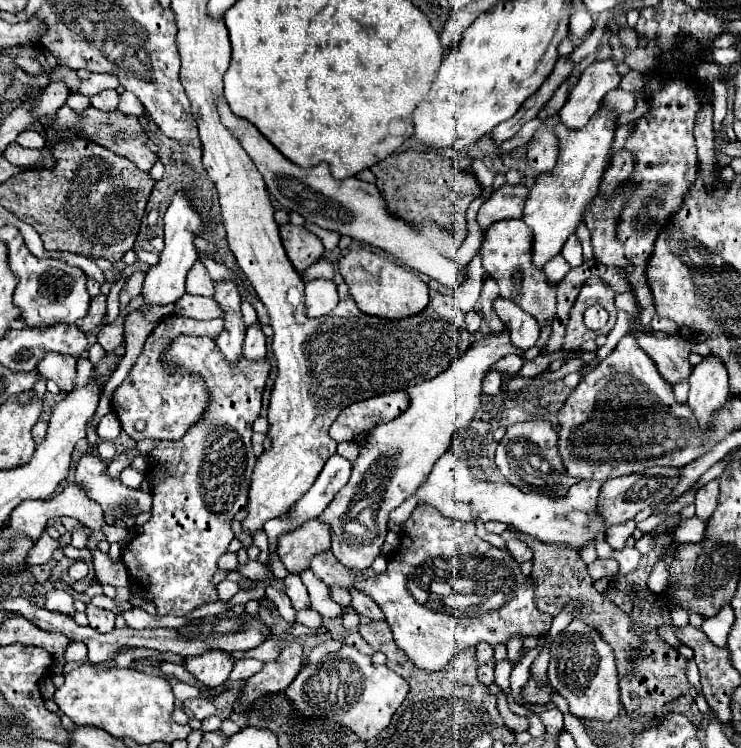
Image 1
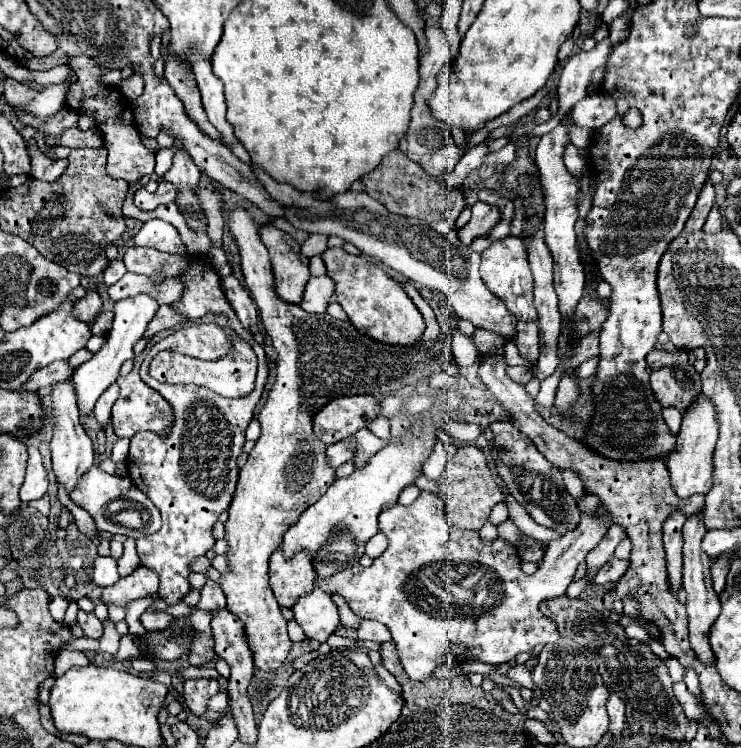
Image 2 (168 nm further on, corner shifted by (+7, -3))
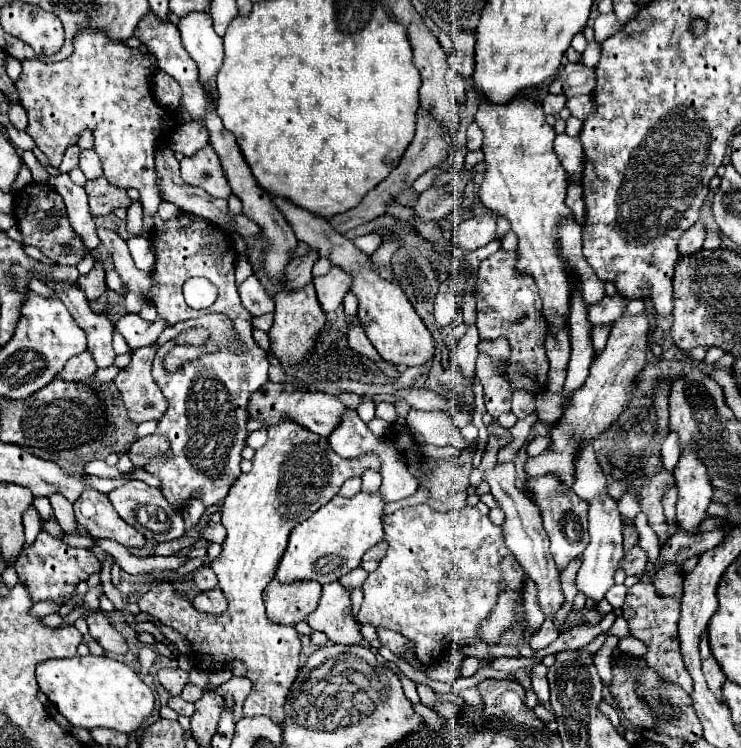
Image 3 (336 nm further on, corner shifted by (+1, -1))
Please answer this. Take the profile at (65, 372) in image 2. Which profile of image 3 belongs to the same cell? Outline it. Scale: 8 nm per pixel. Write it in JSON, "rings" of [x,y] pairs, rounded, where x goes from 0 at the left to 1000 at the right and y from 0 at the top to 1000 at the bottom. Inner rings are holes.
{"rings":[[[115,468],[112,473],[104,473],[101,479],[96,479],[77,505],[99,508],[99,511],[117,511],[128,497],[131,497],[131,487],[128,487],[123,471]]]}

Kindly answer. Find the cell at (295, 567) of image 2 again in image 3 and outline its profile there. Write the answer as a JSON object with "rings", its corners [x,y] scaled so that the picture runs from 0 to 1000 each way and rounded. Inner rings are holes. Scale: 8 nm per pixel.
{"rings":[[[366,775],[358,786],[355,802],[360,810],[360,826],[371,834],[398,837],[409,832],[430,810],[433,781],[428,778],[398,778],[379,783]]]}

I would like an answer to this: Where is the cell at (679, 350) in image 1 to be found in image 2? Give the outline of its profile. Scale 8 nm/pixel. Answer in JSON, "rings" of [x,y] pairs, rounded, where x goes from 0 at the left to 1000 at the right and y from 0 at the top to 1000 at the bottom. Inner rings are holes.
{"rings":[[[927,487],[919,495],[919,503],[930,505],[914,505],[914,492],[911,489],[895,489],[879,497],[879,519],[884,532],[889,535],[892,543],[911,543],[924,551],[930,540],[935,537],[935,529],[946,524],[946,505],[941,495]]]}

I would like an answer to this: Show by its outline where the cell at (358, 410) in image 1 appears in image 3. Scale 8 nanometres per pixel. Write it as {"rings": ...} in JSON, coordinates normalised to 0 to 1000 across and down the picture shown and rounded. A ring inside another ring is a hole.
{"rings":[[[360,511],[339,529],[336,556],[344,561],[352,561],[355,572],[366,572],[366,570],[379,567],[382,561],[393,561],[393,564],[401,564],[404,570],[420,575],[422,580],[441,586],[457,567],[463,545],[466,545],[466,540],[460,540],[460,535],[455,535],[455,529],[433,527],[433,524],[385,524],[382,513]]]}

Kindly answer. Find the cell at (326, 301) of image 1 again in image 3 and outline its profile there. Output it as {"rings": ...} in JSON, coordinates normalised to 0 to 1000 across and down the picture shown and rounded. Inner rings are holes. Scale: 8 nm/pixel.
{"rings":[[[449,356],[444,361],[444,366],[430,369],[430,372],[422,374],[430,406],[433,406],[433,412],[439,417],[449,417],[449,414],[455,414],[460,409],[466,393],[474,385],[474,374],[476,374],[474,366],[460,361],[457,356]]]}

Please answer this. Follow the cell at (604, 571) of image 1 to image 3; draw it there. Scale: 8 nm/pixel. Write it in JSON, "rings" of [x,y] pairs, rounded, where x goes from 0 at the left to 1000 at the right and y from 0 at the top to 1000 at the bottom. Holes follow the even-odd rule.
{"rings":[[[857,730],[857,735],[846,735],[841,749],[838,749],[838,759],[843,762],[846,770],[857,770],[857,767],[868,767],[873,759],[873,738],[865,735],[862,730]]]}

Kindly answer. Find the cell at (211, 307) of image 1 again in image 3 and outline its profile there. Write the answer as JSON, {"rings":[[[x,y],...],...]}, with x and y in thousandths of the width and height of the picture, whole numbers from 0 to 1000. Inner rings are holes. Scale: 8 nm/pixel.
{"rings":[[[171,420],[158,430],[158,441],[163,444],[163,449],[169,452],[169,457],[177,468],[185,468],[190,463],[204,463],[223,439],[225,439],[225,433],[220,428],[201,433],[193,425],[188,425],[185,420]]]}

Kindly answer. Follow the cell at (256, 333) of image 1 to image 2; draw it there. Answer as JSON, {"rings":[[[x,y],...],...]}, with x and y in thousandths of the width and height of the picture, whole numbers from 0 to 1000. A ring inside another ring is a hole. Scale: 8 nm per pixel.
{"rings":[[[306,369],[306,372],[298,374],[298,382],[301,382],[301,390],[304,390],[309,406],[314,409],[320,425],[325,428],[328,439],[336,441],[341,433],[347,433],[347,409],[339,401],[336,390],[320,377],[320,372]]]}

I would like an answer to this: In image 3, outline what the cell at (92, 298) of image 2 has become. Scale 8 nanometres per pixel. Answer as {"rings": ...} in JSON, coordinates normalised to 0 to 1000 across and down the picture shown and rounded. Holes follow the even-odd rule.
{"rings":[[[128,350],[126,361],[123,361],[120,366],[107,369],[104,380],[107,380],[107,385],[115,390],[117,401],[128,401],[128,398],[134,398],[134,396],[144,388],[144,380],[142,380],[142,361],[139,361],[139,356],[136,356],[134,350]]]}

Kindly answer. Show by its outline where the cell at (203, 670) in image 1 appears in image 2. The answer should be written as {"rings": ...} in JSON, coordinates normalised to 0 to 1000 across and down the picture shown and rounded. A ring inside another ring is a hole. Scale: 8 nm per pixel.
{"rings":[[[263,906],[263,909],[250,909],[247,914],[247,933],[252,947],[271,957],[279,949],[279,936],[296,922],[293,906]]]}

